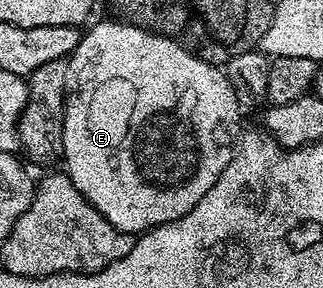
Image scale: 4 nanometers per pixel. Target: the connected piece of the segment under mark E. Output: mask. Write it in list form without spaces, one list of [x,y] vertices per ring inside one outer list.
[[[123,19],[116,21],[100,21],[89,33],[80,38],[78,47],[67,58],[68,78],[64,94],[64,126],[62,127],[63,168],[68,177],[78,187],[78,191],[91,205],[118,231],[139,235],[164,225],[167,221],[177,221],[186,211],[190,211],[218,183],[218,175],[226,171],[232,154],[242,136],[240,116],[242,110],[238,104],[238,95],[234,95],[234,87],[230,83],[227,72],[221,66],[204,61],[189,46],[174,37],[163,37],[160,33],[152,33],[137,25],[130,25]]]

